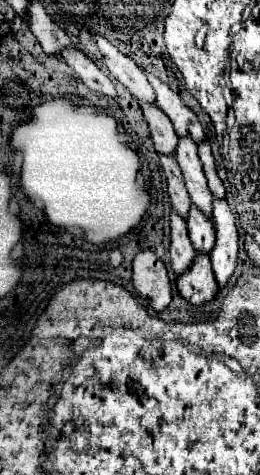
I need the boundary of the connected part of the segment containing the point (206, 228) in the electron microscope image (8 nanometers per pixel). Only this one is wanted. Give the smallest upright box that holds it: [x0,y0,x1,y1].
[188,206,216,254]

